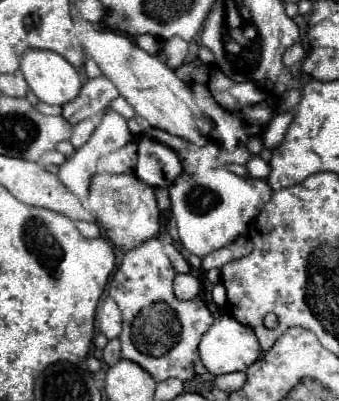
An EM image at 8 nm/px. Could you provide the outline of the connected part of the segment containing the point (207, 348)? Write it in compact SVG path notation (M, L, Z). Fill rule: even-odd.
M219 316L213 326L209 326L209 330L203 334L201 342L199 342L199 356L203 366L219 376L219 374L227 374L227 372L235 372L235 370L247 370L249 364L253 364L259 356L259 342L257 336L253 334L253 330L241 322L237 322L233 316Z

